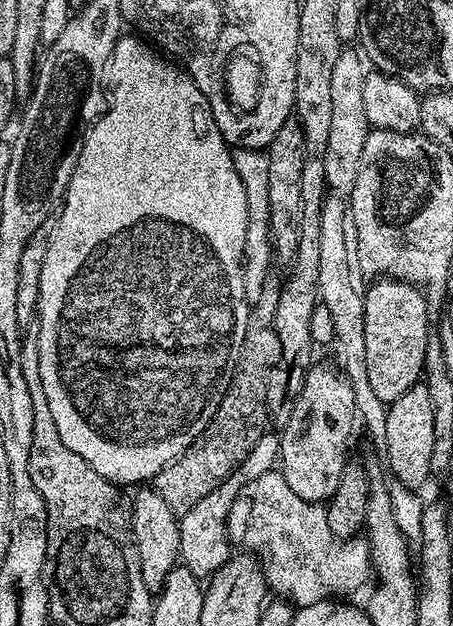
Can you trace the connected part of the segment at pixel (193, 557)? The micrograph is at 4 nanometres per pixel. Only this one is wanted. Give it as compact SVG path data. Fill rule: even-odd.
M277 434L261 435L252 445L248 457L244 457L241 465L231 473L227 479L212 493L208 493L201 501L196 501L188 513L184 513L178 520L180 529L180 563L186 567L200 581L209 580L210 576L218 572L224 564L232 558L230 551L230 510L238 499L238 494L245 492L251 483L264 473L275 470L280 459L280 439Z

